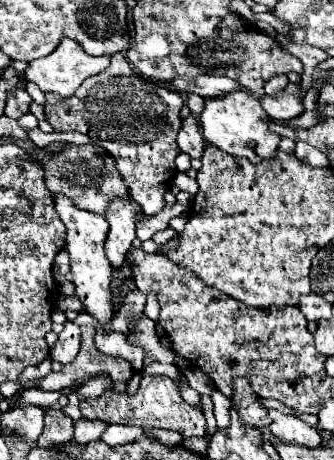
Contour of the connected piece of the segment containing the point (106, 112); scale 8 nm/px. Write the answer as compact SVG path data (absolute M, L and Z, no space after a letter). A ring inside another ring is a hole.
M113 54L109 68L105 72L91 76L81 84L77 94L71 98L61 98L57 94L45 94L45 116L47 122L57 132L77 130L87 134L95 144L101 146L101 124L107 126L127 126L129 122L137 122L139 128L131 128L123 134L107 134L103 138L103 146L109 154L113 154L119 162L117 168L125 174L131 196L137 204L141 204L147 216L155 216L165 206L165 192L171 188L171 180L177 174L175 158L179 154L177 148L177 132L181 128L181 108L185 104L183 96L177 90L169 90L155 82L137 76L125 56Z

